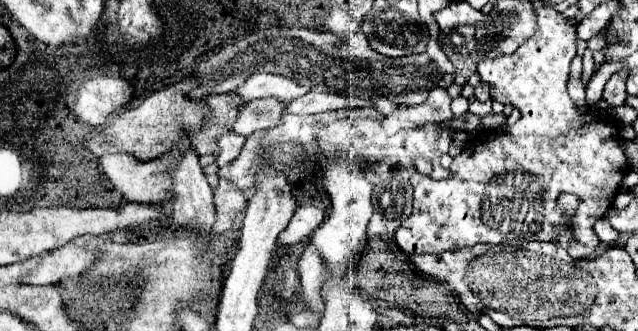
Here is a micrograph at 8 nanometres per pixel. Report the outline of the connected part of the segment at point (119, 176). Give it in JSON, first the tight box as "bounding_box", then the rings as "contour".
{"bounding_box":[99,152,171,204],"contour":[[[115,152],[115,154],[101,156],[99,166],[101,166],[105,178],[113,184],[113,190],[119,192],[119,196],[125,202],[161,204],[163,200],[171,198],[171,192],[167,192],[167,188],[171,188],[171,184],[167,184],[167,172],[163,172],[163,162],[159,158],[157,160],[149,160],[149,162],[139,162],[131,154]]]}

